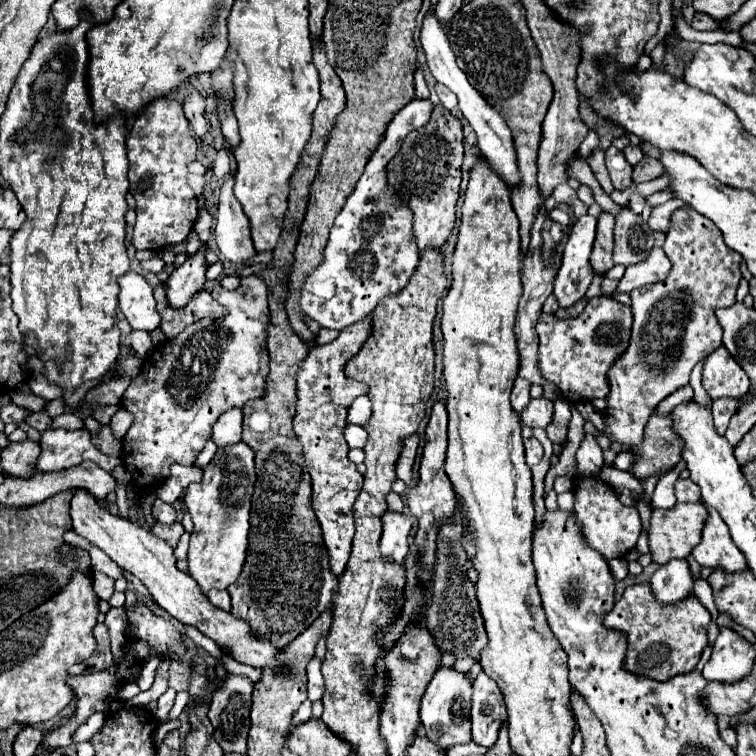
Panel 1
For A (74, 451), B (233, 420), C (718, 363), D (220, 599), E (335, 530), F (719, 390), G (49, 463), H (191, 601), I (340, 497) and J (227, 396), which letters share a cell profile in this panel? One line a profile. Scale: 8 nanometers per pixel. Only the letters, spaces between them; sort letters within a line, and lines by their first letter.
A G
B
C F
D
E I
H
J

